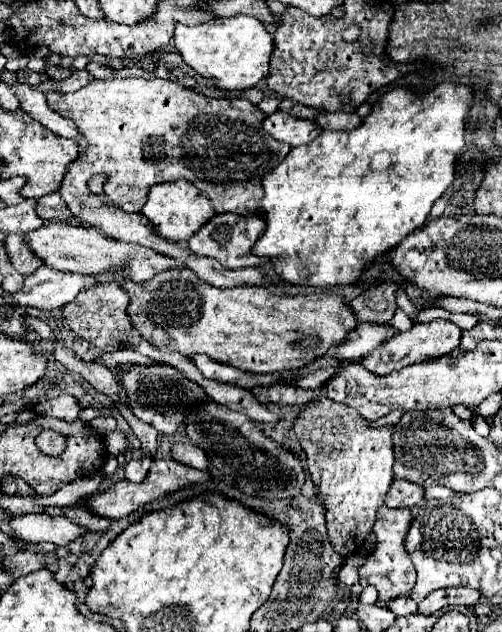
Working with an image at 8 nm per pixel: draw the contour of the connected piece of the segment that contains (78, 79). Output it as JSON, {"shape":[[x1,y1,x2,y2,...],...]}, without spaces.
{"shape":[[76,70,76,72,74,72,70,78,66,78,66,80,44,80,44,82,38,84,36,88,38,88,40,92,46,92,46,90,50,90,50,88,56,88,56,90,60,90,60,92,74,92,74,90,86,86,90,80,92,80,92,76,90,76,86,70]]}

